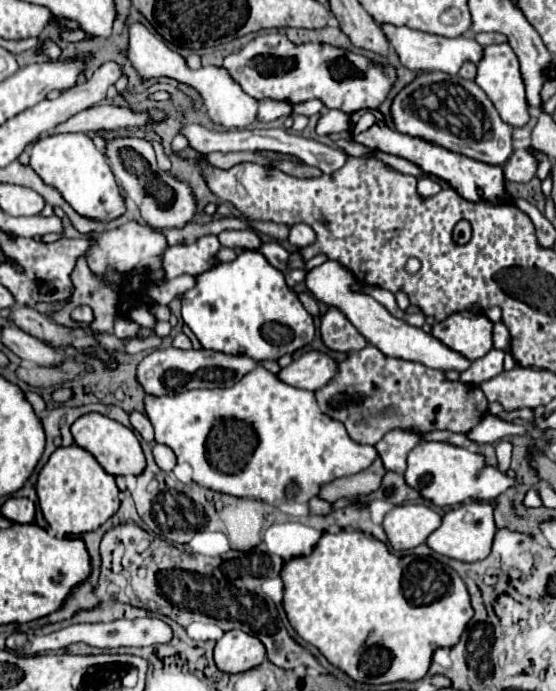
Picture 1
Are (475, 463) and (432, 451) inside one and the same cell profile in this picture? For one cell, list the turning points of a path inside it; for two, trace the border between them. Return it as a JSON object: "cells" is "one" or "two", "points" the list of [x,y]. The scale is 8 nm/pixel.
{"cells":"one","points":[[438,458]]}

